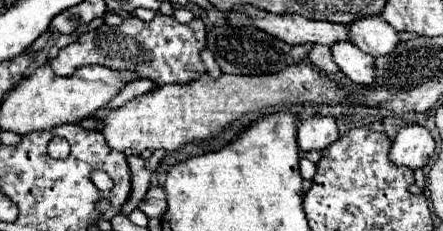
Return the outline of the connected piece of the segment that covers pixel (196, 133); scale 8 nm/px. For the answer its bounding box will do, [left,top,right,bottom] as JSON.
[93,63,351,153]

